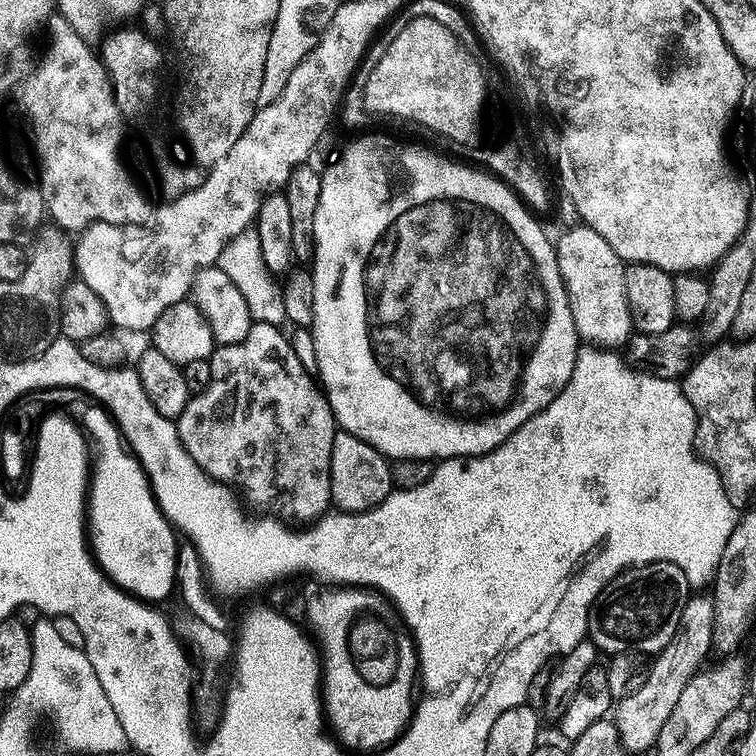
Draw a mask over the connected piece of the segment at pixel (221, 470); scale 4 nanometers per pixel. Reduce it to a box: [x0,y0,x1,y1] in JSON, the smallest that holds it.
[175,323,338,526]

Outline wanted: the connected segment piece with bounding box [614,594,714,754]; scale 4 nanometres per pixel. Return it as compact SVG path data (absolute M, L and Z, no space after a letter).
M696 594L686 601L682 610L680 627L677 628L674 638L651 661L648 669L648 681L645 682L634 694L622 698L614 708L614 723L620 742L625 753L648 752L651 753L656 746L658 734L670 718L670 710L678 703L682 690L690 682L690 678L701 671L708 651L713 651L712 627L714 626L714 606L709 597Z

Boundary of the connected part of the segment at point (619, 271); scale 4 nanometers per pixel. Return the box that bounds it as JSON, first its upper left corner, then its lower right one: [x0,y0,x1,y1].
[554,226,634,350]

